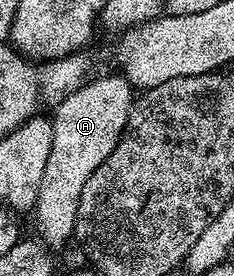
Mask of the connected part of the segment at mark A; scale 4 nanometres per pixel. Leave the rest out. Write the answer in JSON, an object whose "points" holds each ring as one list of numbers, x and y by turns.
{"points":[[98,76,81,84,53,109,52,150,48,153,48,166,40,182,38,200,32,216,38,219,38,232,42,244,51,249,71,243,76,222,76,206,80,206,80,190,84,182,112,154,116,142,122,137,132,103,132,85,125,76]]}

